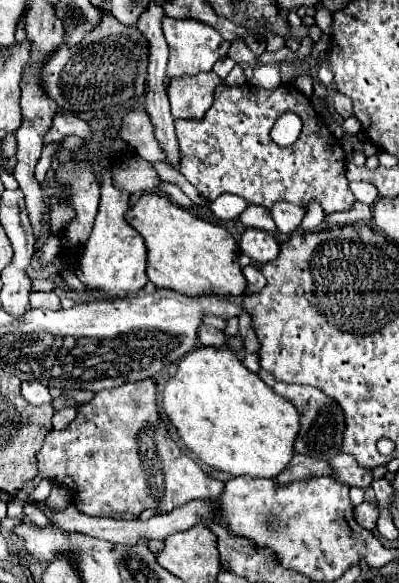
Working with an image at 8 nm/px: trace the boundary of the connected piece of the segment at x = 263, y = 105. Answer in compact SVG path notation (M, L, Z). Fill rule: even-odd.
M247 83L241 87L219 85L215 89L215 101L203 119L175 121L181 175L207 201L215 201L223 193L233 193L263 207L273 207L277 201L305 207L311 197L315 197L327 215L349 211L355 197L345 177L343 145L319 113L315 119L315 109L309 97L299 93L295 85L263 89ZM287 111L301 117L303 129L299 141L289 147L279 147L269 133L277 117Z

